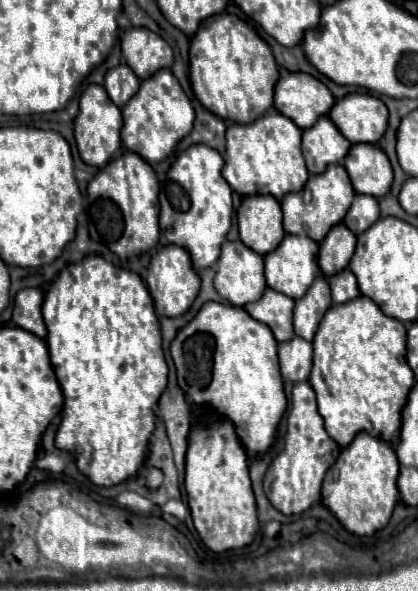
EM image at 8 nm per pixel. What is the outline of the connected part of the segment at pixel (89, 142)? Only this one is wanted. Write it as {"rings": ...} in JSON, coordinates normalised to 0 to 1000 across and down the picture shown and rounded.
{"rings":[[[215,142],[201,159],[191,162],[191,190],[177,206],[177,230],[187,244],[191,267],[230,284],[254,281],[292,250],[287,244],[287,220],[292,220],[292,193],[278,176],[263,176],[254,152],[234,142]]]}

